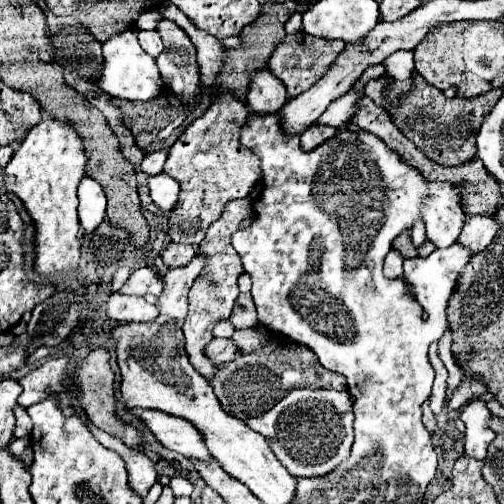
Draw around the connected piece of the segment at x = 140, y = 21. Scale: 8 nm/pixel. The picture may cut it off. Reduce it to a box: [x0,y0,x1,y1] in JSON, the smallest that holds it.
[137,9,162,30]

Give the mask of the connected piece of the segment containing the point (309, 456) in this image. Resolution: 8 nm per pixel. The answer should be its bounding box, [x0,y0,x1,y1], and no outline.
[245,389,353,477]

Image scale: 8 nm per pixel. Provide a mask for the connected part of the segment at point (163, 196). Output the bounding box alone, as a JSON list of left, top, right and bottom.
[149,173,179,211]

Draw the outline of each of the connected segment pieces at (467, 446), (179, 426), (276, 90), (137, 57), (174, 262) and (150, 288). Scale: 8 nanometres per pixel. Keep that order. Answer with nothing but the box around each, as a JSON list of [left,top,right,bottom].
[[459,399,497,459],[131,409,213,461],[247,67,287,115],[95,29,163,101],[163,243,195,269],[121,265,163,297]]

